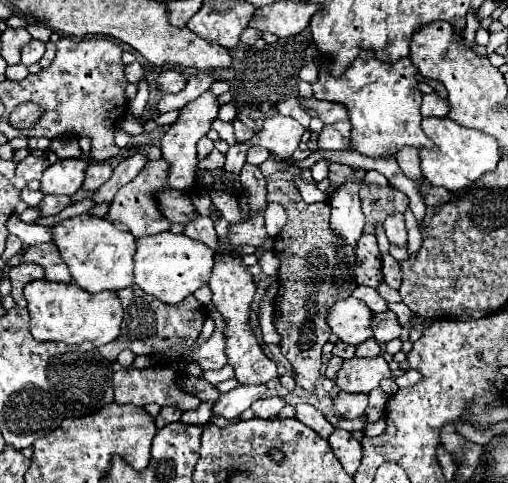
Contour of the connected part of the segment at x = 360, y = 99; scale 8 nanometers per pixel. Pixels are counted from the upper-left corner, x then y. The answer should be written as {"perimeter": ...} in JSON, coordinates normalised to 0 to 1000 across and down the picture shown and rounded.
{"perimeter":[[[734,104],[711,108],[679,149],[659,161],[644,141],[644,116],[628,112],[620,120],[628,137],[628,161],[616,174],[616,199],[624,207],[667,211],[683,224],[691,253],[691,294],[687,311],[703,311],[730,327],[778,323],[793,302],[844,306],[856,311],[852,294],[837,286],[829,269],[829,190],[821,182],[821,141],[805,120],[789,120],[781,128],[750,128],[738,120]]]}

